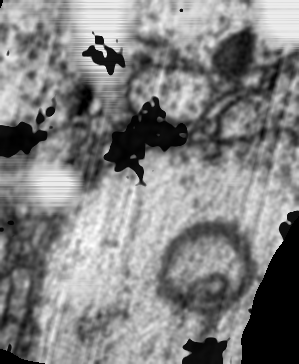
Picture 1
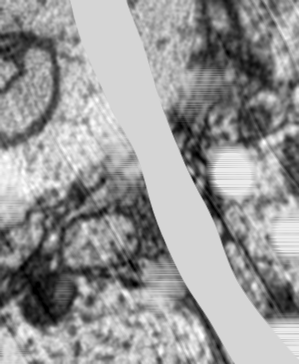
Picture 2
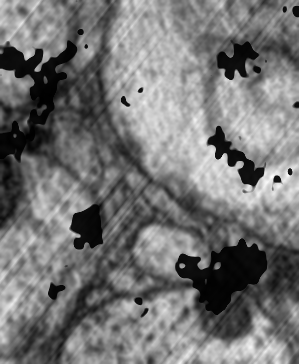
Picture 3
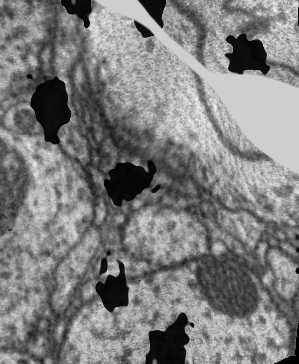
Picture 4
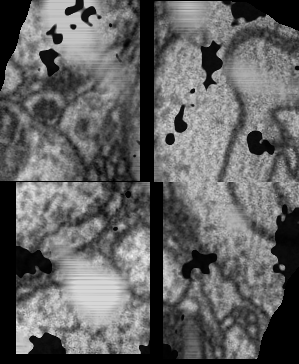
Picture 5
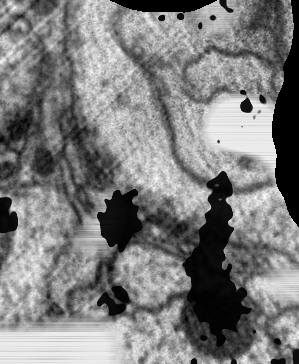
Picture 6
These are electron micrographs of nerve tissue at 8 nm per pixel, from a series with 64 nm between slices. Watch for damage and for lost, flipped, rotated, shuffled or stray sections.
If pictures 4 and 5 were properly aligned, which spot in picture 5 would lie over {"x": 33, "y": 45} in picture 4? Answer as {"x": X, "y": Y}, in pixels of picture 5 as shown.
{"x": 103, "y": 42}

